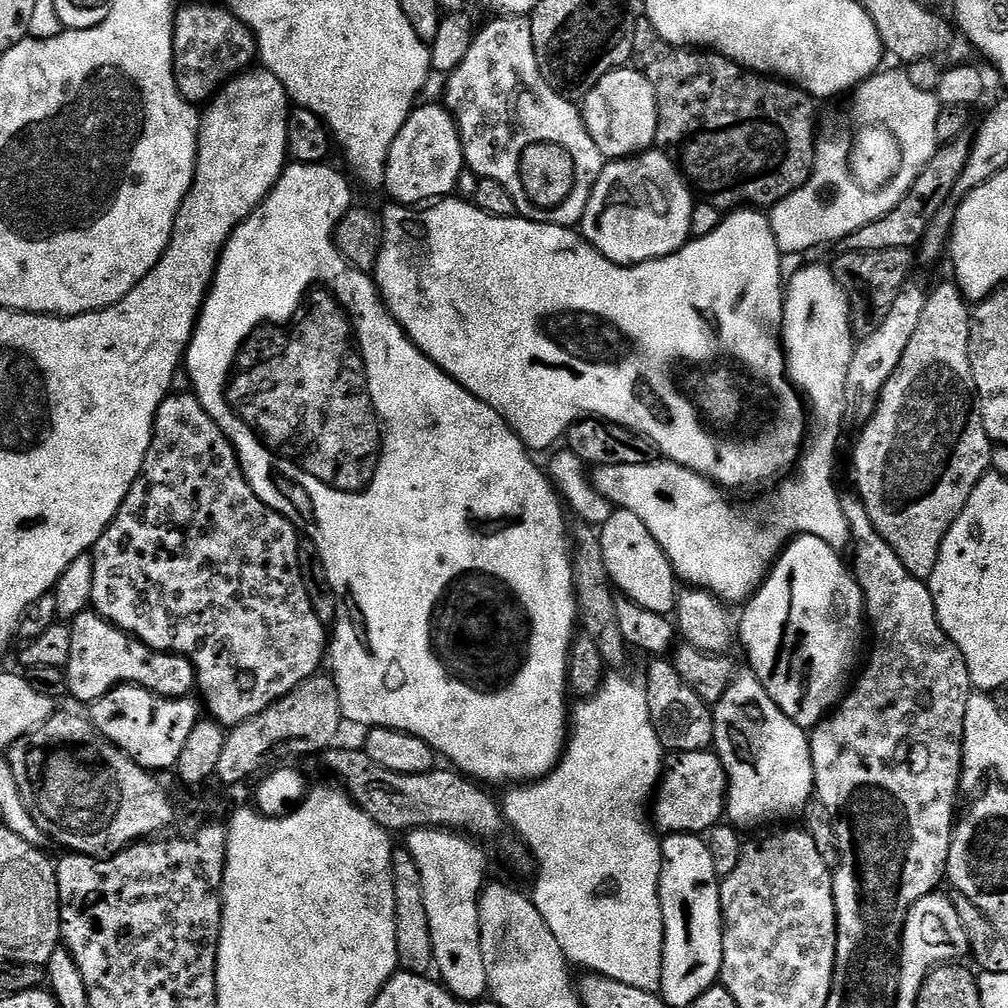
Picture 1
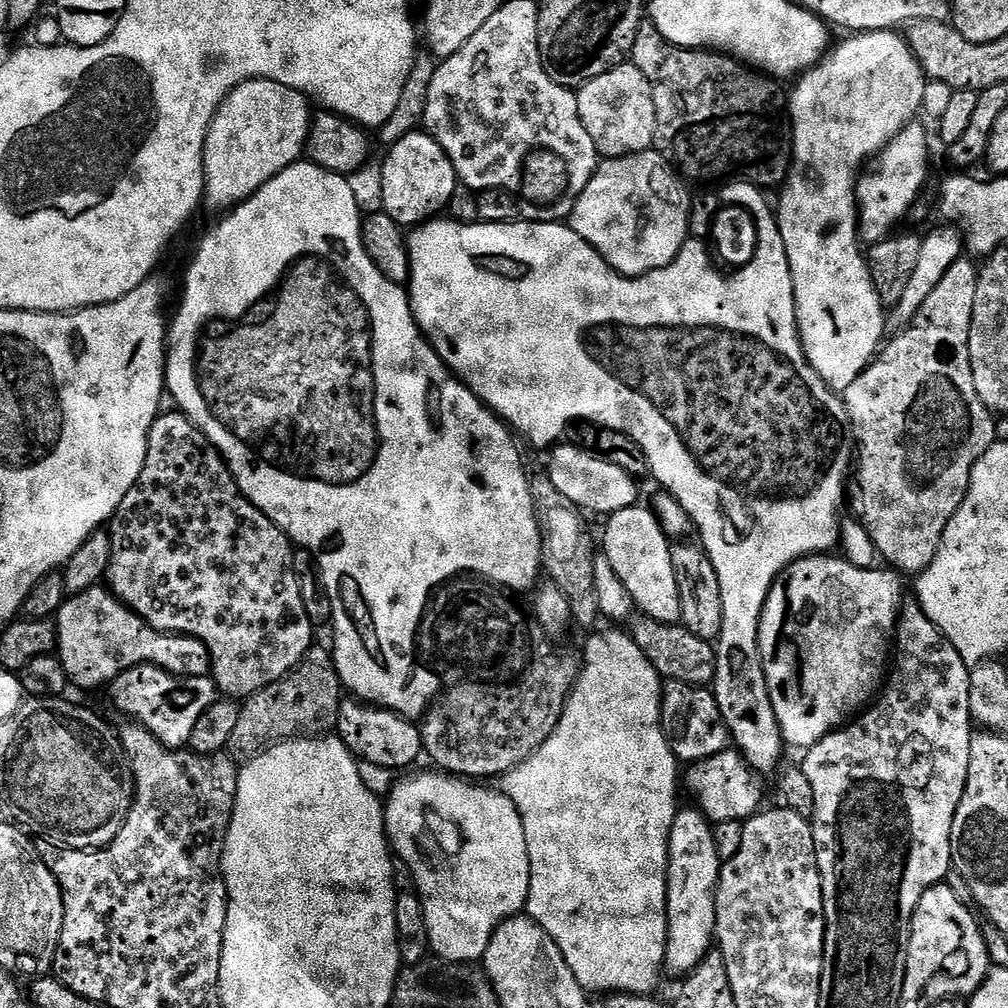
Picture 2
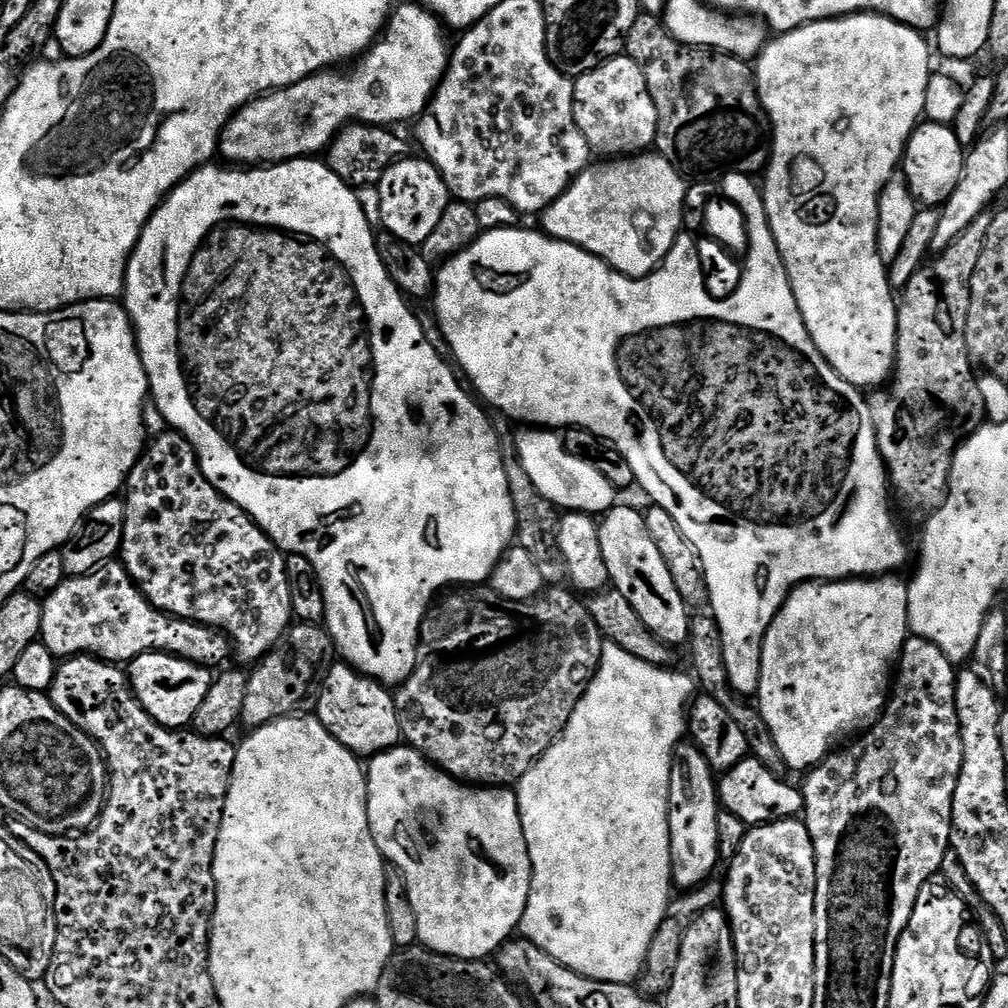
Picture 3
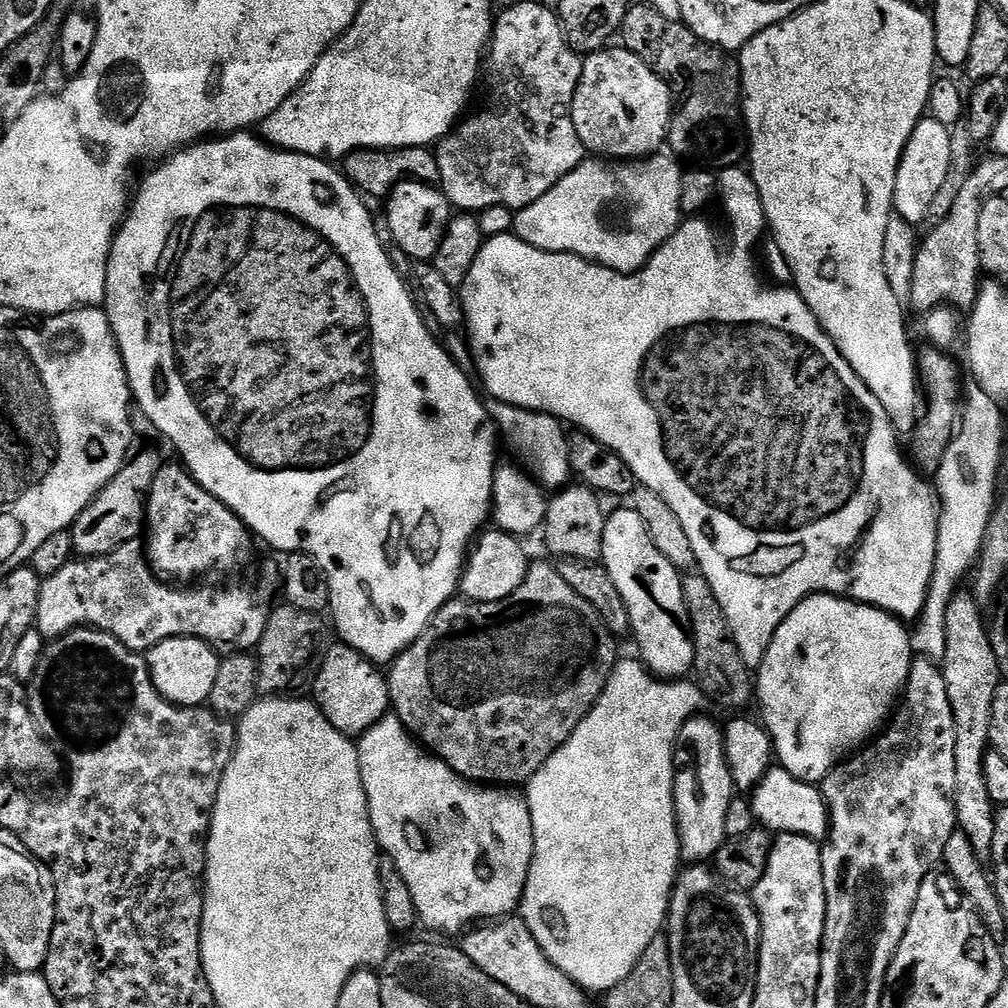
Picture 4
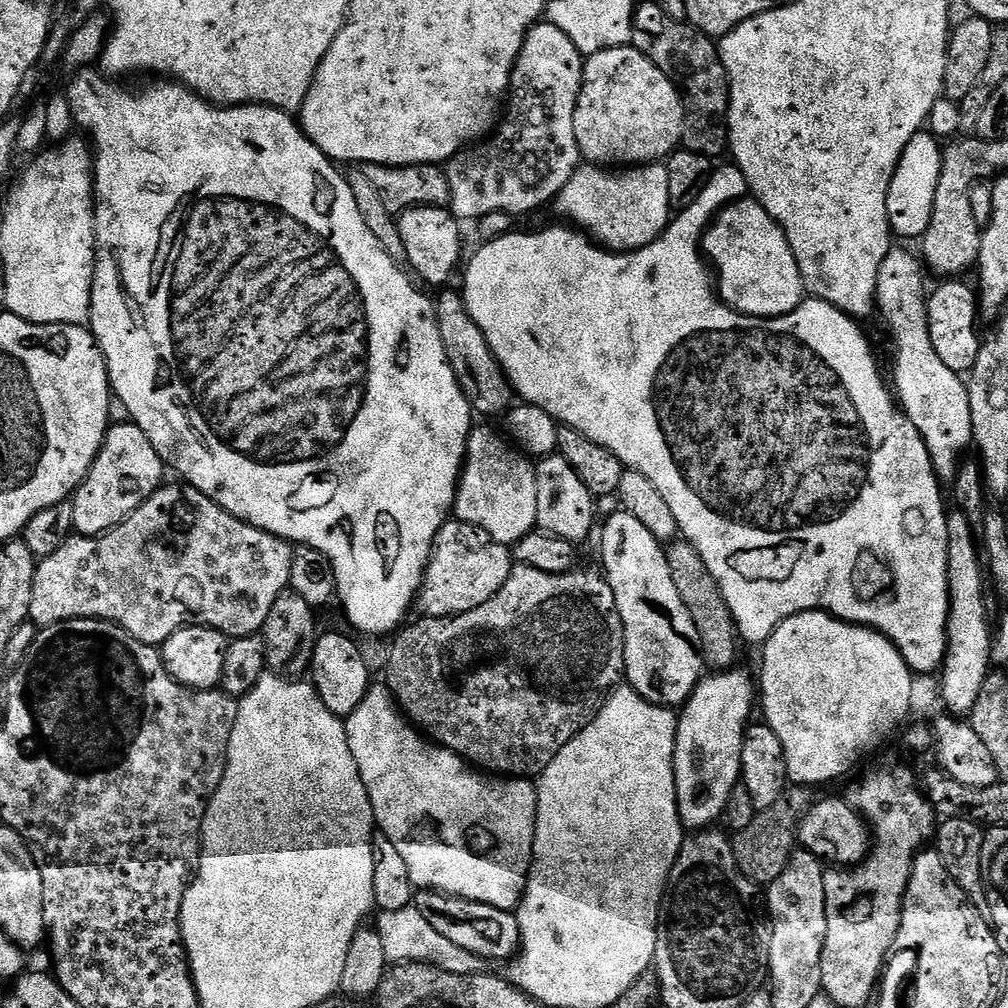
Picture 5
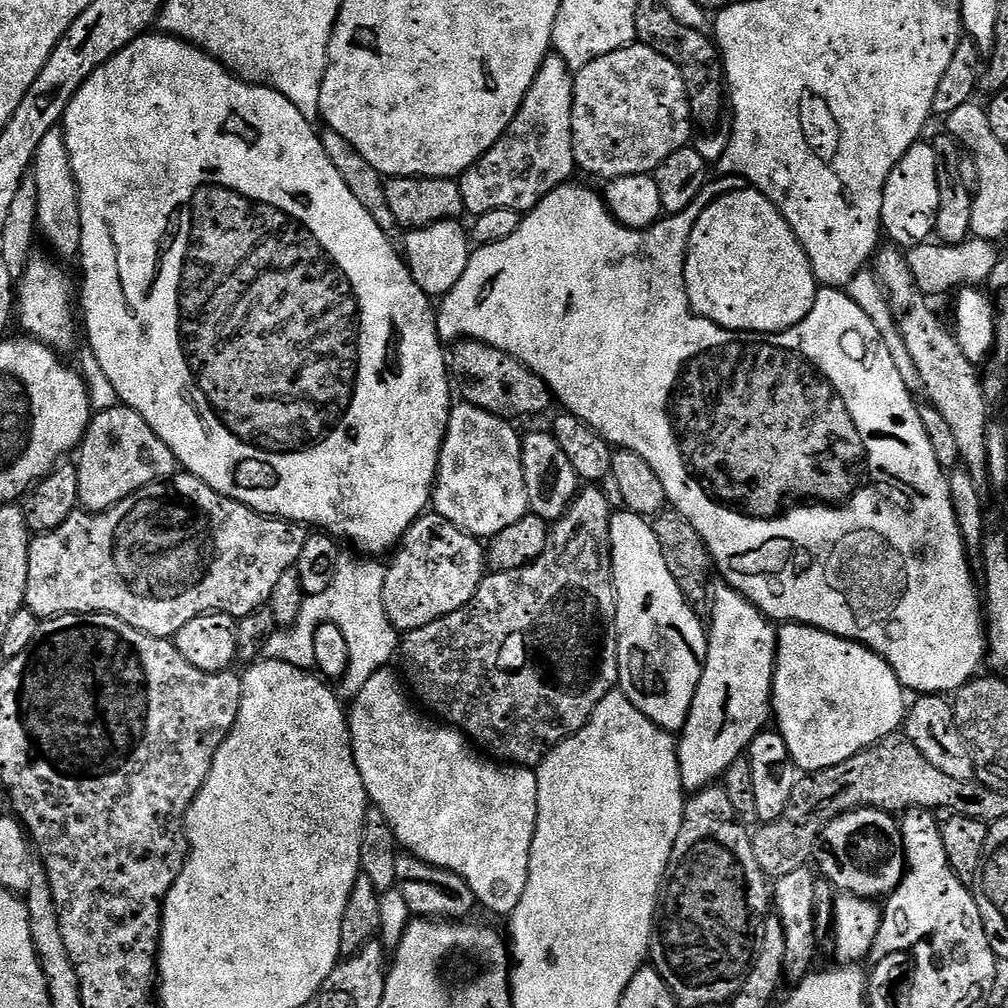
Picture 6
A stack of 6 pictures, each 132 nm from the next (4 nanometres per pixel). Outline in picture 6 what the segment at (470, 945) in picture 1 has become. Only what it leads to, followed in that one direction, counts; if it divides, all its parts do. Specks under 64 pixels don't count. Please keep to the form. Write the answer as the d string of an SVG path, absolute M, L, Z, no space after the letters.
M388 666L378 670L351 701L348 712L354 758L369 801L382 810L386 822L390 822L396 831L397 845L405 853L458 874L468 883L470 890L474 890L483 907L485 904L490 911L507 917L518 902L522 902L522 890L526 890L530 850L538 818L536 773L519 766L505 766L488 758L480 760L481 753L463 732L431 719L423 720L412 709L413 701L401 677L397 673L396 677L391 670Z

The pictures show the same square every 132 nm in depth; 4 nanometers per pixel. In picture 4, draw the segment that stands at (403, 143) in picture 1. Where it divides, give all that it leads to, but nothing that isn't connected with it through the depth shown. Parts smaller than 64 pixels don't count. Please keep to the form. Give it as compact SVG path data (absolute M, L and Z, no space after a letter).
M407 179L387 197L386 204L388 204L386 209L388 225L392 231L395 247L406 250L406 254L411 256L413 261L431 261L438 248L442 246L447 226L454 217L454 209L448 203L443 191L439 187Z

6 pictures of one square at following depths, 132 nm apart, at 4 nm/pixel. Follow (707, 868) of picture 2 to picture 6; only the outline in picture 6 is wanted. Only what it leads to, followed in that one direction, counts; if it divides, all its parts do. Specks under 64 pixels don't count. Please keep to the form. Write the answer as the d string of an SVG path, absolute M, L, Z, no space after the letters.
M720 586L711 593L708 657L702 682L694 694L676 753L680 759L680 777L685 793L695 794L711 788L734 761L747 753L750 742L765 731L773 715L772 679L776 673L776 637L778 628L758 611L741 592Z

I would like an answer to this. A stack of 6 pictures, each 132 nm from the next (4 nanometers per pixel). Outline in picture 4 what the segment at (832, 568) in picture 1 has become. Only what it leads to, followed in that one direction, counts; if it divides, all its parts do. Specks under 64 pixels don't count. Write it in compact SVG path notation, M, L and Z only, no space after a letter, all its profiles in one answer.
M827 594L808 596L778 626L754 680L754 692L758 697L758 702L760 698L760 708L764 711L762 723L772 736L774 756L779 767L794 774L794 778L805 780L808 784L819 785L824 781L837 764L841 763L849 754L865 747L885 727L886 721L893 715L894 709L901 699L904 685L908 683L908 671L913 659L914 653L909 629L897 617L891 616L889 612L884 612L881 608L875 608L869 604L859 604L856 600L846 600L842 596Z

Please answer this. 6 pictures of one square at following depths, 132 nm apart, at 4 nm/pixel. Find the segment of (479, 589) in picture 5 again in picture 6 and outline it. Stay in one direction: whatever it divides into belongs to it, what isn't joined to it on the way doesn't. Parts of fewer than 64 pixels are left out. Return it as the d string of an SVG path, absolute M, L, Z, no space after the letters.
M435 514L419 516L412 523L392 558L392 565L386 568L384 602L386 614L400 634L430 626L430 622L466 606L486 575L485 545Z

